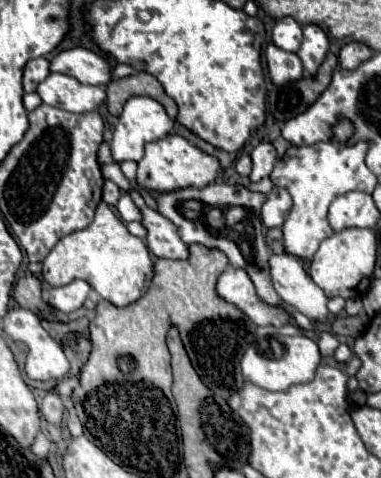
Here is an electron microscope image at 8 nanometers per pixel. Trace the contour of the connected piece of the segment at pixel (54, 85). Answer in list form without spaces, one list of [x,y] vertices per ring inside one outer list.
[[[49,74],[37,86],[37,94],[45,104],[69,112],[89,112],[105,100],[105,88],[81,84],[69,74]]]

